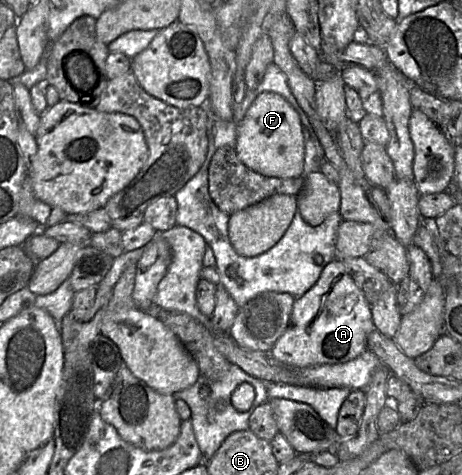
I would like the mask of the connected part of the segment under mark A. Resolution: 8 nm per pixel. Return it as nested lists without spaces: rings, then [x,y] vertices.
[[[336,257],[323,268],[315,284],[295,298],[289,324],[269,357],[277,364],[294,368],[344,363],[368,348],[367,337],[374,328],[370,304]]]

